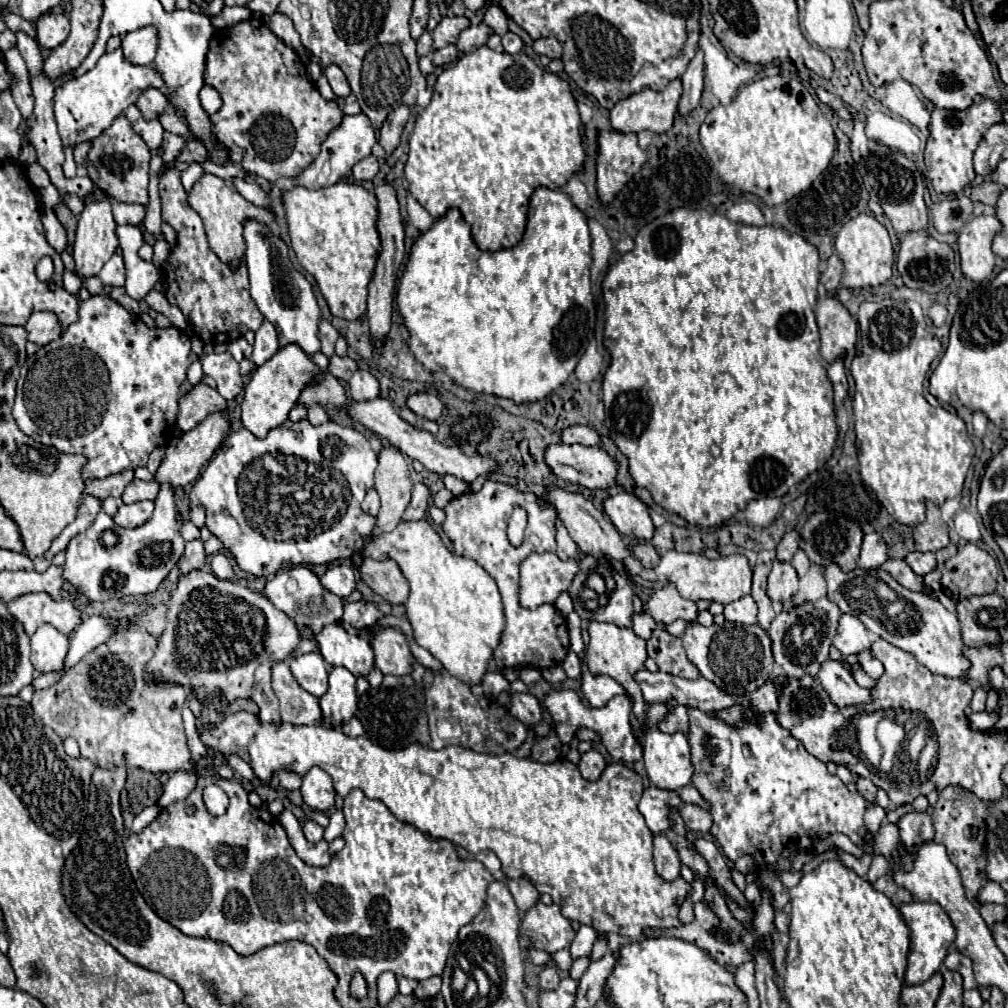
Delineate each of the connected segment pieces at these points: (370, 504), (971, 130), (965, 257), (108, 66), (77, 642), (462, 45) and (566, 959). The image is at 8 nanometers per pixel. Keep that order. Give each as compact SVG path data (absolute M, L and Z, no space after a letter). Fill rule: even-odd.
M370 489L370 491L366 493L366 499L364 499L364 503L362 503L362 509L364 509L366 513L370 513L370 515L378 515L378 511L380 511L380 495L378 495L376 489Z
M974 97L974 103L964 111L950 111L950 109L934 109L930 121L930 139L926 143L926 171L932 187L938 193L958 193L962 191L972 179L972 155L980 137L986 129L994 123L1002 121L1002 109L994 101L986 97Z
M974 217L958 235L962 273L972 281L984 281L992 275L994 253L990 249L994 235L1002 229L996 217Z
M116 49L114 53L104 53L94 69L68 83L58 85L54 91L54 117L64 149L74 149L84 141L92 141L94 137L98 137L128 105L136 103L138 95L146 87L162 89L164 83L160 81L160 75L154 67L148 69L124 61L122 49Z
M92 615L86 621L82 621L76 627L76 631L70 635L70 651L66 655L64 669L70 669L86 653L90 653L94 647L98 647L104 641L108 641L110 633L114 633L114 631L116 631L116 627L112 627L110 621L104 619L104 617L100 617L100 615Z
M480 23L480 25L476 25L476 27L468 27L464 33L460 33L460 39L458 39L456 47L458 47L460 53L474 51L476 47L486 45L490 33L492 33L492 29L490 29L486 23Z
M560 949L560 951L556 951L556 953L552 955L552 961L556 963L556 967L558 967L562 973L568 973L568 969L570 969L570 965L572 965L572 955L570 955L568 949Z

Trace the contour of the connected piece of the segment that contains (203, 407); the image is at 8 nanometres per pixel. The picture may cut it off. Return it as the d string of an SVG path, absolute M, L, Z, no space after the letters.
M204 381L192 385L192 389L180 397L180 411L176 419L176 427L186 433L194 429L202 419L206 419L210 413L226 409L226 399L216 393L216 389L208 387Z

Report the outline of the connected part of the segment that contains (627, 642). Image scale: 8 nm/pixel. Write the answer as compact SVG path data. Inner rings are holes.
M592 621L590 627L590 645L588 645L588 657L586 657L586 663L590 667L590 671L594 675L608 675L612 677L616 683L620 683L626 691L626 695L632 699L632 731L636 735L638 741L644 739L644 733L646 733L646 719L648 719L648 709L650 709L650 703L644 701L642 693L640 693L640 685L638 681L634 679L634 675L644 667L646 659L648 659L648 653L646 653L646 641L640 639L630 627L616 627L612 623L598 623L598 621Z

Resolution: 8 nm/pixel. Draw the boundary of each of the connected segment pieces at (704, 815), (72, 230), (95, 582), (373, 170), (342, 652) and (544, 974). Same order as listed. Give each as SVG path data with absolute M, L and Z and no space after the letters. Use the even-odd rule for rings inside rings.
M684 803L680 807L680 815L684 817L686 829L690 829L694 833L708 833L710 827L712 827L712 815L706 809L698 807L698 805Z
M62 201L56 205L54 213L56 213L58 221L64 225L64 229L66 229L66 233L68 233L68 243L72 245L72 241L74 241L74 237L76 237L76 217L70 213L70 209L68 209Z
M164 483L154 503L156 507L152 517L136 529L122 529L112 521L110 515L100 511L94 523L68 543L64 563L66 581L70 581L74 587L80 587L90 601L108 601L128 595L154 593L184 553L184 539L180 535L182 517L178 515L174 505L174 487L170 483ZM106 529L112 529L118 535L118 543L114 547L104 547L102 543L102 533ZM108 575L124 575L126 581L118 585L118 581Z
M374 155L362 159L352 167L352 179L354 181L372 181L378 173L378 159Z
M340 623L326 625L320 633L314 633L308 625L300 625L298 631L316 643L318 653L330 667L346 667L354 675L368 675L374 667L374 653L368 639L348 633Z
M550 963L550 965L546 965L542 971L540 971L540 987L542 989L556 989L556 985L558 985L558 981L560 981L560 975L558 975L558 969Z

